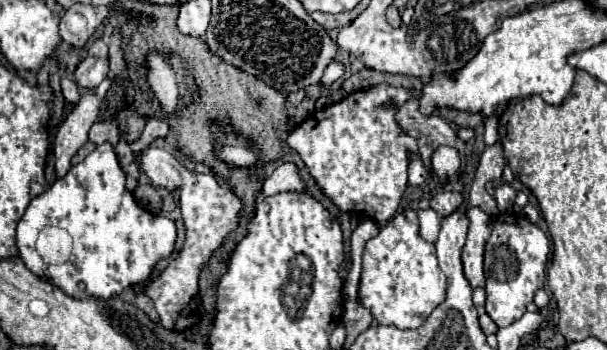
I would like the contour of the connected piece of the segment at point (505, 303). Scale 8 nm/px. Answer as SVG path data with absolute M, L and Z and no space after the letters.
M500 215L492 223L492 235L484 253L484 277L486 277L486 313L498 327L506 327L526 313L526 305L532 303L534 293L544 287L546 263L550 255L550 243L544 231L532 225L522 215Z

